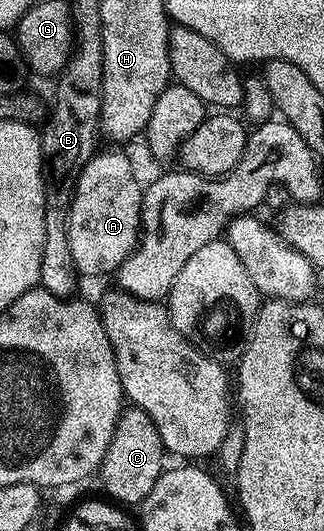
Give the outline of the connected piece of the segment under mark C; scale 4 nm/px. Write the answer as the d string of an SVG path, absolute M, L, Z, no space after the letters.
M123 408L100 466L102 485L107 493L105 496L111 502L121 503L123 506L141 506L148 491L156 487L156 479L164 472L162 457L164 458L164 450L160 435L156 431L156 423L152 423L152 419L143 409Z

